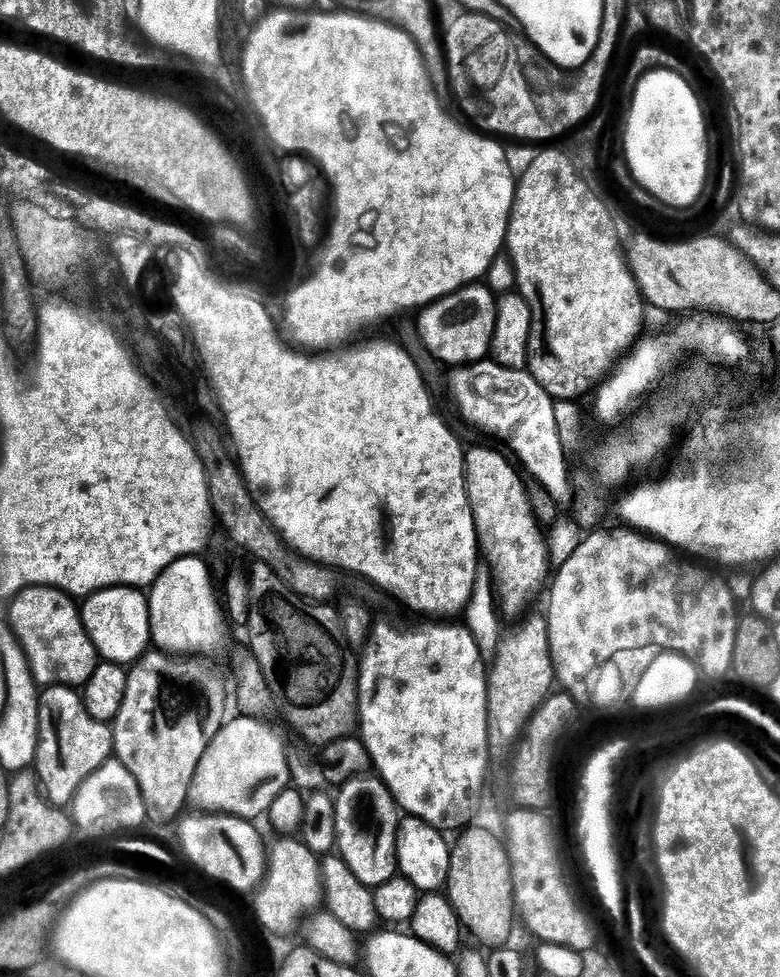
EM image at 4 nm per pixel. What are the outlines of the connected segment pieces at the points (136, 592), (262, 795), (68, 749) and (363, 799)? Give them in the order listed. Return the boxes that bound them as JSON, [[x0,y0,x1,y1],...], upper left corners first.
[[80,588,152,666],[188,715,290,821],[34,686,113,806],[335,774,402,890]]

